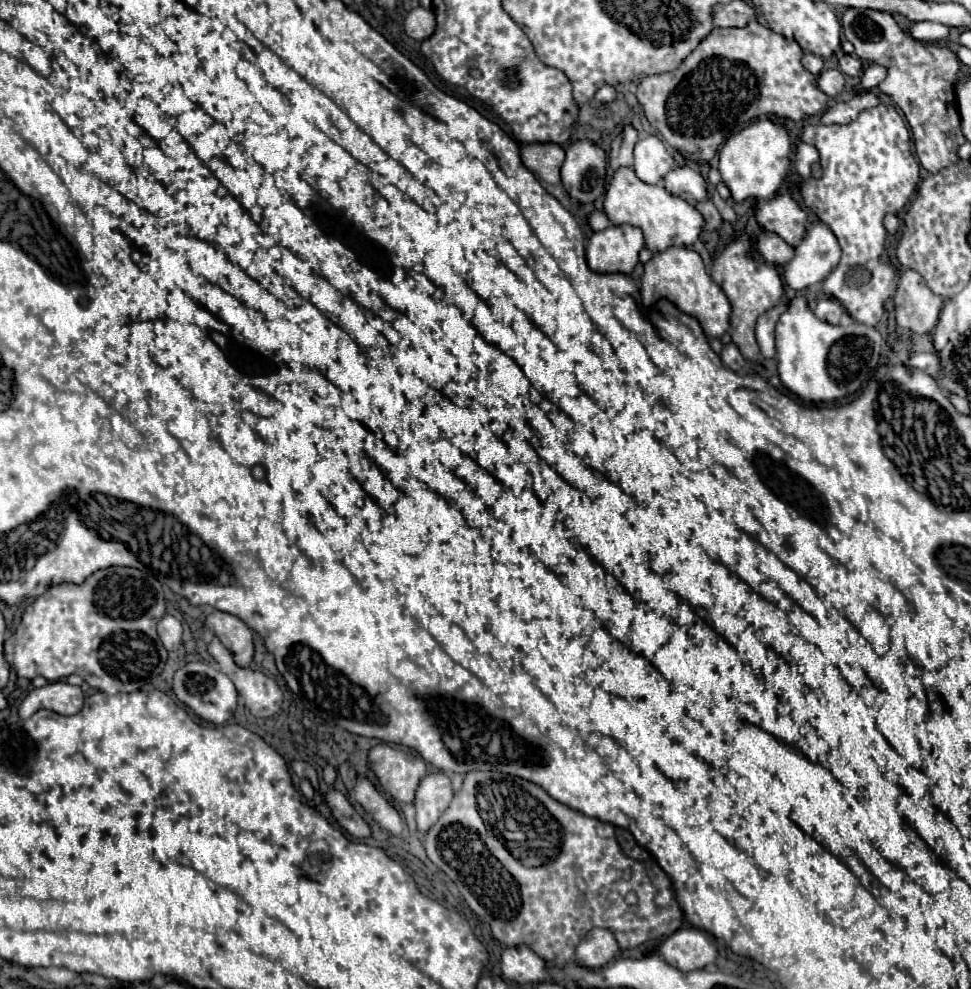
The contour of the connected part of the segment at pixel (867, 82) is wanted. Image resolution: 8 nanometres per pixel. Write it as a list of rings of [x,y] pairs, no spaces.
[[[869,64],[867,70],[863,70],[863,76],[861,76],[861,88],[863,90],[871,90],[871,88],[877,88],[887,76],[887,70],[885,66],[879,66],[879,64]]]

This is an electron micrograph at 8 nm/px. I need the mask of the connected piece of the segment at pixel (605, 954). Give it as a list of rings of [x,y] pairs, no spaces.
[[[593,928],[577,946],[575,962],[583,968],[601,968],[613,960],[619,950],[617,940],[605,928]]]

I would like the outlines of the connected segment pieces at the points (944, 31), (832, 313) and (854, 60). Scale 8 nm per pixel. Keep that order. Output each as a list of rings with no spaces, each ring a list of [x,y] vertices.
[[[915,22],[909,32],[917,40],[931,42],[931,44],[939,44],[941,40],[947,38],[949,28],[945,24],[939,24],[939,22]]]
[[[821,298],[821,300],[817,302],[815,314],[817,314],[817,318],[821,318],[821,320],[825,320],[825,322],[839,324],[841,314],[843,314],[843,306],[841,306],[835,298]]]
[[[845,54],[845,56],[839,58],[839,70],[841,70],[845,76],[859,76],[861,68],[863,68],[863,62],[861,62],[857,56]]]

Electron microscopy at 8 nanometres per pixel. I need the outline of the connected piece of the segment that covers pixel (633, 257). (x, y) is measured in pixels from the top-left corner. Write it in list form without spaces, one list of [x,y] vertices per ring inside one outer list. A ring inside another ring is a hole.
[[[615,226],[595,232],[587,242],[587,262],[593,272],[631,274],[639,262],[639,250],[645,246],[643,232],[637,226]]]

